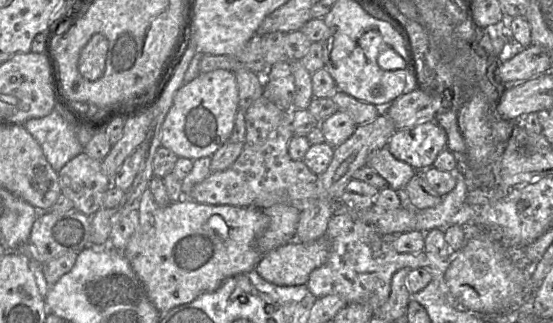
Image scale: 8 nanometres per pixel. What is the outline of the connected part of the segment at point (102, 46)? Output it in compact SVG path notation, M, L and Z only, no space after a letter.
M94 34L81 50L78 69L88 81L96 81L103 76L108 52L108 41L103 34Z

